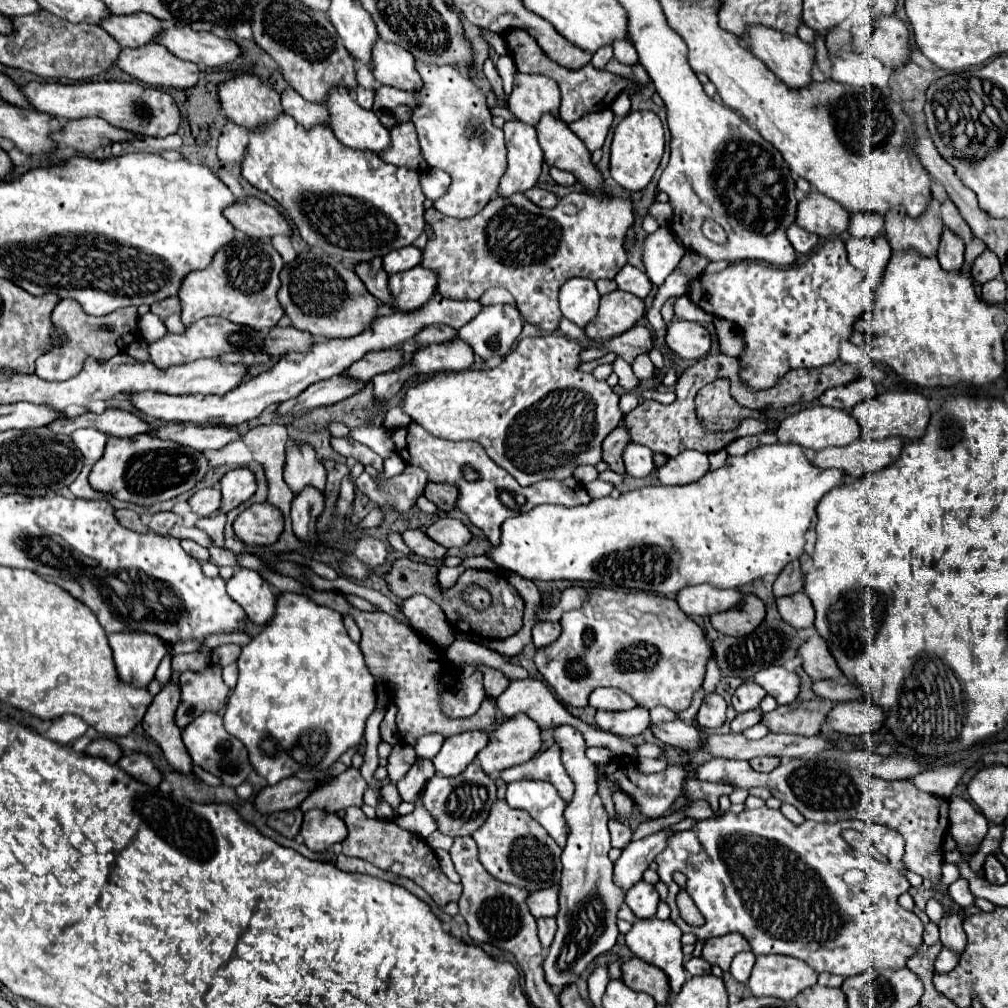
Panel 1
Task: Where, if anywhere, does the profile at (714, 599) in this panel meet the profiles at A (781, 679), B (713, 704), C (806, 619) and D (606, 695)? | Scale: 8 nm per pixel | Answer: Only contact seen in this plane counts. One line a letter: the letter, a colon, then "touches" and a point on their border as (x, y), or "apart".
A: apart
B: apart
C: apart
D: apart

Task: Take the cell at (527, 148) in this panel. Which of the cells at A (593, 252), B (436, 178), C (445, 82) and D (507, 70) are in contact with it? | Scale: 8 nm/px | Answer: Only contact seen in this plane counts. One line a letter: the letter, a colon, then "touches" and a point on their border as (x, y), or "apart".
A: touches (510, 195)
B: apart
C: touches (506, 160)
D: apart

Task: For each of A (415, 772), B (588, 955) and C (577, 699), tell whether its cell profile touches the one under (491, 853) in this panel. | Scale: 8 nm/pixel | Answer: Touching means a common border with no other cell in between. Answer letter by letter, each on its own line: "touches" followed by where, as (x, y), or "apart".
A: apart
B: touches (561, 867)
C: apart

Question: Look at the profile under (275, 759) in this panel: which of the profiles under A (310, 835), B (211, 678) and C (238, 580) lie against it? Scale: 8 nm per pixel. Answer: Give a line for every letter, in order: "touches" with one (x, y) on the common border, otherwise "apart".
A: apart
B: touches (226, 701)
C: touches (274, 610)

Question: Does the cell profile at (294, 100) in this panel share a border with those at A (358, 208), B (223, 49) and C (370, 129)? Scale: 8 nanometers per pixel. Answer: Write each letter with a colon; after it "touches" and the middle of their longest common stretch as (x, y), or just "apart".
A: touches (302, 124)
B: apart
C: touches (329, 114)

